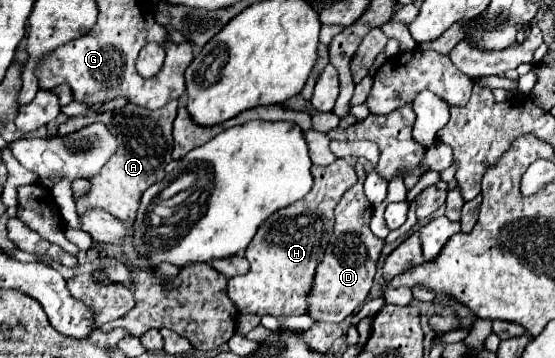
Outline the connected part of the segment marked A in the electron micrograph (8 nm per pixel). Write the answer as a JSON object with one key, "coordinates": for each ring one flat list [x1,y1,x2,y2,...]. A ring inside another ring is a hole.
{"coordinates":[[170,100,160,110,146,110,134,104,126,104,116,116,114,112,106,114,88,114,80,118,68,118,66,124,62,124,60,136,72,134,76,130,82,130,84,126,90,126,92,122,102,122,108,126,108,130,118,138,118,150,112,154,112,158,106,162,106,166,100,170,100,174,88,178,90,190,86,196,76,198,76,210,82,214,82,210,90,208,102,208,110,212,116,218,122,218,124,222,134,222,136,210,140,206,142,192,156,184,160,178,164,178,164,166,172,160,172,122,176,118,178,100]]}

